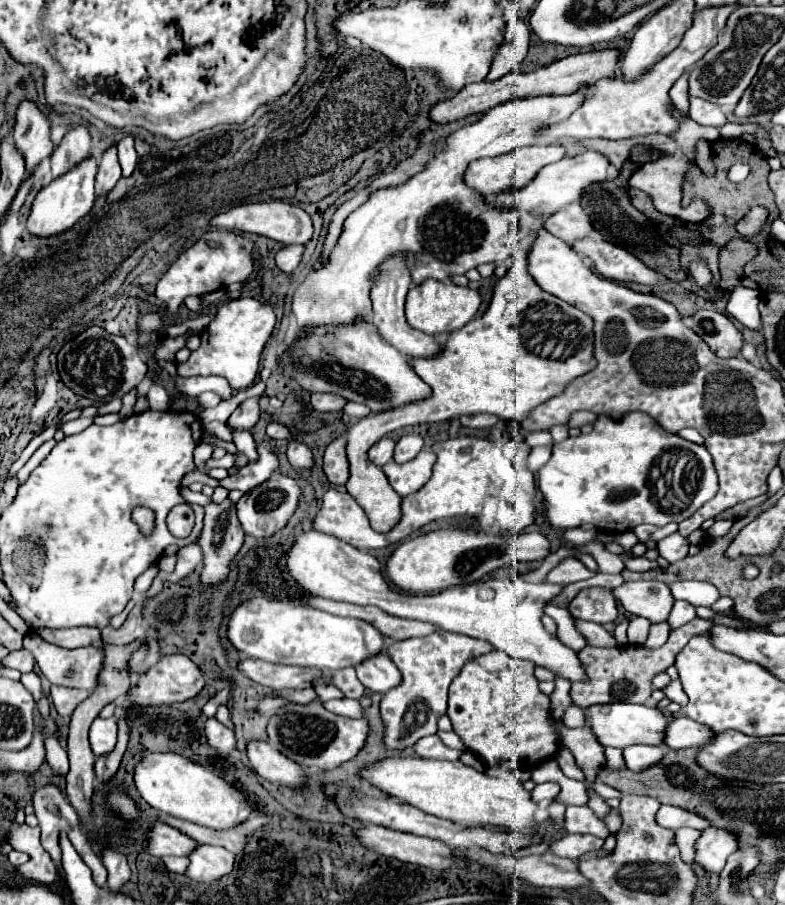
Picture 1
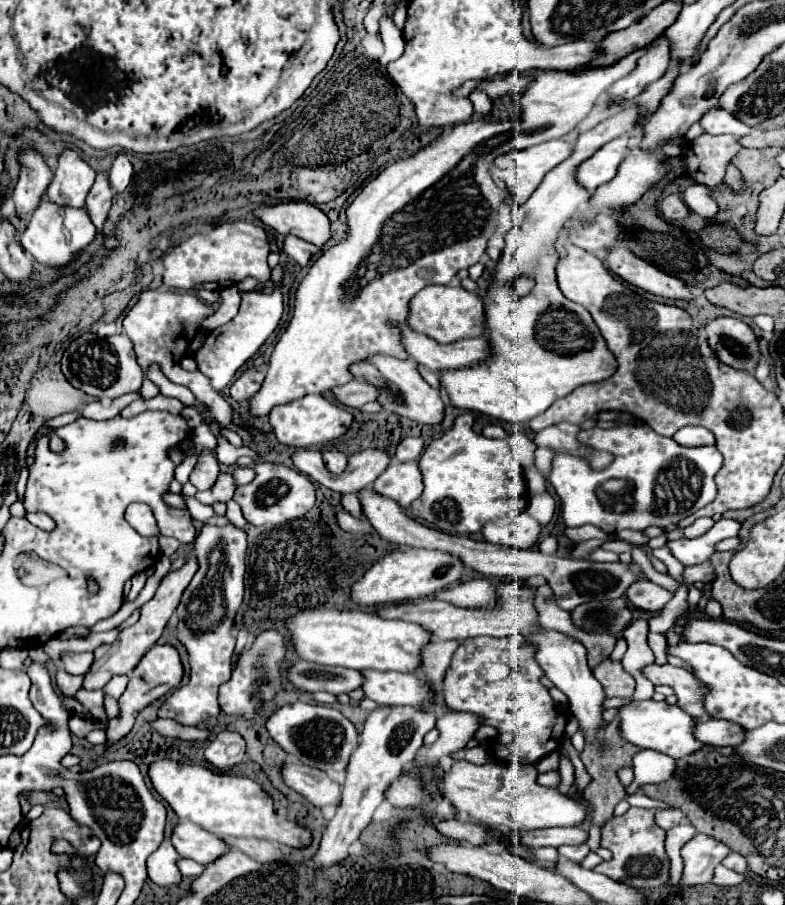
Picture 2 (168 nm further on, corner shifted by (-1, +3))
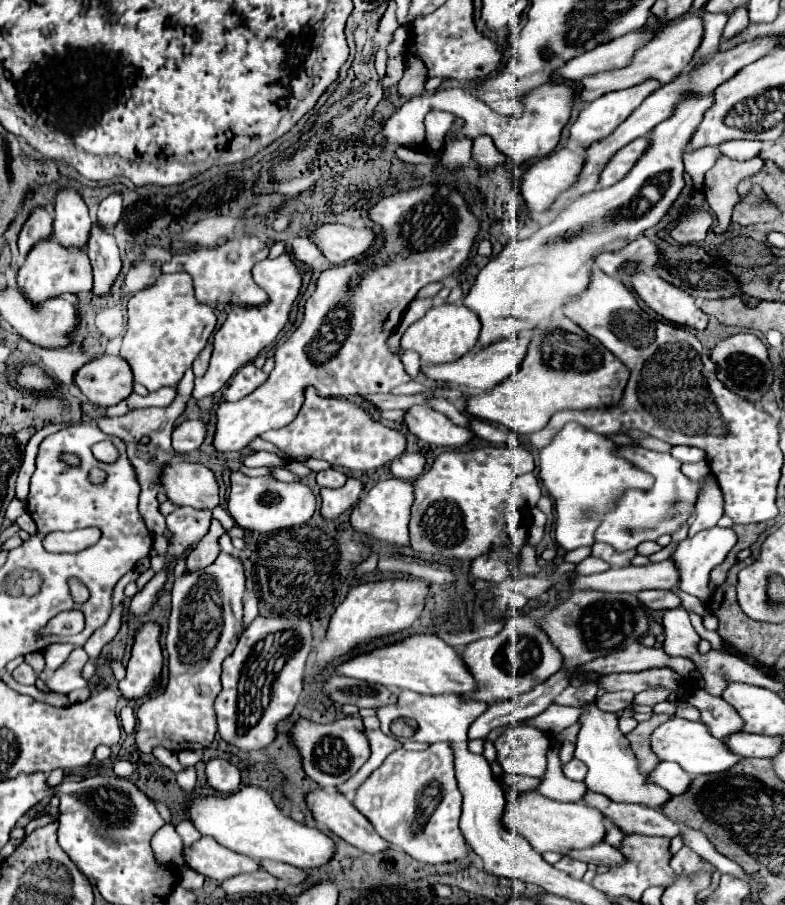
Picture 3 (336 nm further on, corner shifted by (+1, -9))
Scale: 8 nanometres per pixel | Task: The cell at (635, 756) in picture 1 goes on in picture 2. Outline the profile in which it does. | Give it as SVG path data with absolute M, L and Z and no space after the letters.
M641 750L637 758L633 758L633 772L635 772L635 780L633 784L627 788L629 794L639 792L639 788L643 784L659 784L665 782L669 778L673 778L677 768L677 760L671 756L665 756L661 752L653 752L653 750Z

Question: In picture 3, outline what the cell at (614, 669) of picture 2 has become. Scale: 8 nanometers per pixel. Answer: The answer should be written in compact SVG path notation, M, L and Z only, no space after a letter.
M605 692L601 698L597 698L597 706L605 712L621 712L625 706L629 706L633 700L633 692Z

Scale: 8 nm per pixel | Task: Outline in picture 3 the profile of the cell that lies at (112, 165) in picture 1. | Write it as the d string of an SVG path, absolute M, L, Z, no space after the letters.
M93 222L91 226L91 236L87 240L87 254L93 266L93 294L103 296L109 292L113 286L119 270L121 270L121 260L119 260L119 250L109 232L103 232L99 224Z

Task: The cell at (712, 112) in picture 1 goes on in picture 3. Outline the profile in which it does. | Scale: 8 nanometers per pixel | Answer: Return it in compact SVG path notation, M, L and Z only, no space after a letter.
M727 140L717 146L725 156L735 158L735 160L749 160L759 154L761 142L751 142L751 140Z

